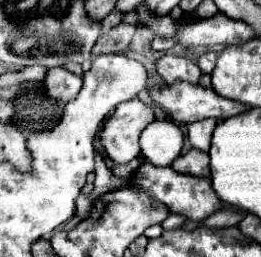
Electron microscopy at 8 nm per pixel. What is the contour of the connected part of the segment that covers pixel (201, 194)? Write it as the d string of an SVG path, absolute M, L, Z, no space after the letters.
M150 162L140 164L140 168L130 178L130 186L138 186L144 192L150 192L150 196L154 196L156 200L162 200L162 204L166 204L168 210L182 214L194 222L204 220L206 216L210 216L212 212L216 212L222 206L212 184L210 184L210 178L198 180L196 176L182 176L182 174L174 172L172 168L160 168L160 166L154 166Z

